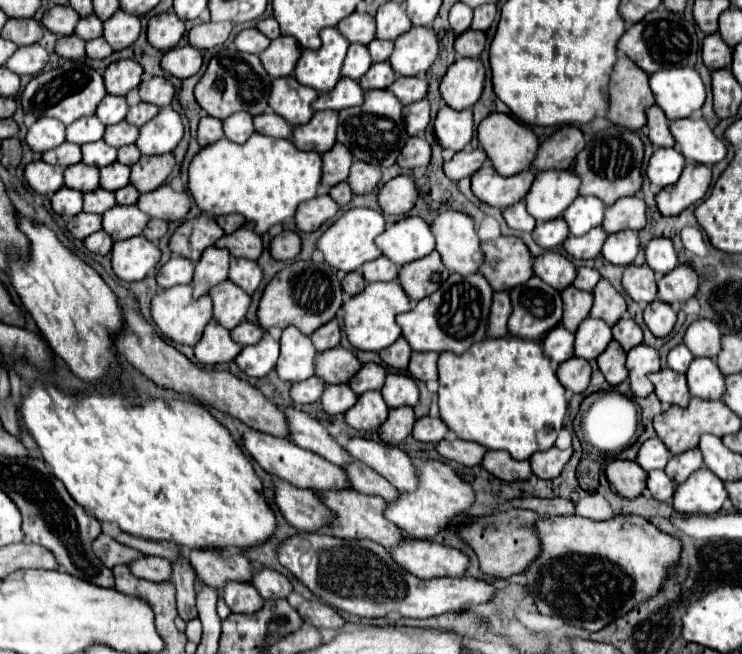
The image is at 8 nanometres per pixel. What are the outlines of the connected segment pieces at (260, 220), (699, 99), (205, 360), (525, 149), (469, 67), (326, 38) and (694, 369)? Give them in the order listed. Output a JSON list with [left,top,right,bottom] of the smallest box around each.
[[188,134,322,234],[650,67,706,120],[194,318,242,366],[478,112,540,176],[440,58,484,108],[294,28,350,92],[688,358,726,400]]

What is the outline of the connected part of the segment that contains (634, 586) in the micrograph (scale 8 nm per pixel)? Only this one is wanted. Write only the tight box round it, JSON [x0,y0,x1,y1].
[524,514,680,632]

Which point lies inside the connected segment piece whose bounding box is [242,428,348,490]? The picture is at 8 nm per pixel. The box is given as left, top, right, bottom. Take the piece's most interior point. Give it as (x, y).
(278, 456)

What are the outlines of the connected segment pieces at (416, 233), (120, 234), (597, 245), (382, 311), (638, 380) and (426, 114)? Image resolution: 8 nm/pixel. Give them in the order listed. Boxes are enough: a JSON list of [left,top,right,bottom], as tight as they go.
[[376,218,436,266],[102,206,150,240],[564,226,608,258],[344,282,412,352],[626,344,660,398],[404,98,430,136]]

